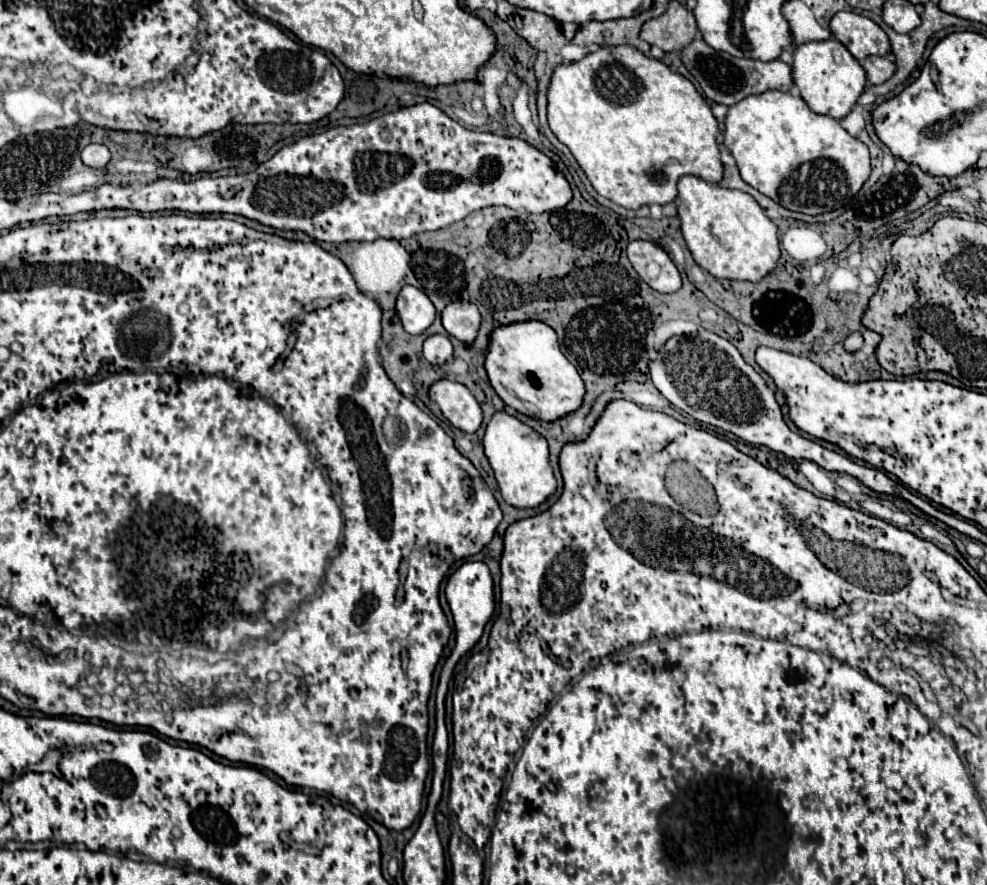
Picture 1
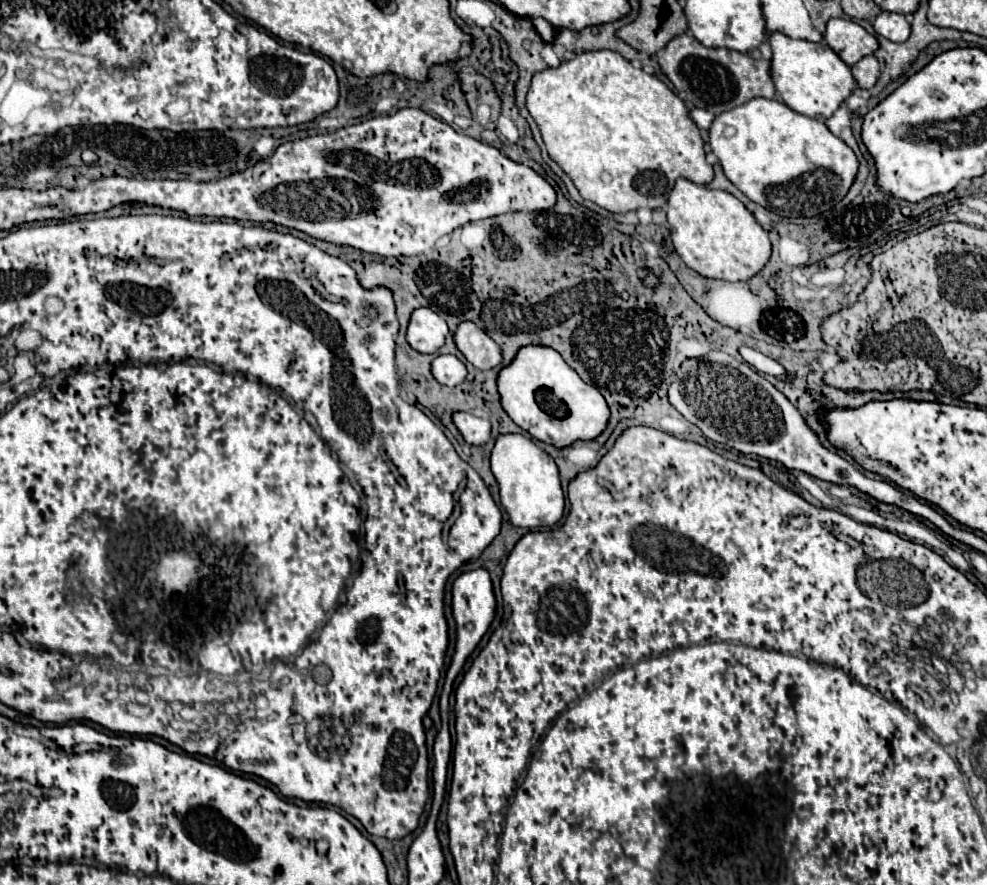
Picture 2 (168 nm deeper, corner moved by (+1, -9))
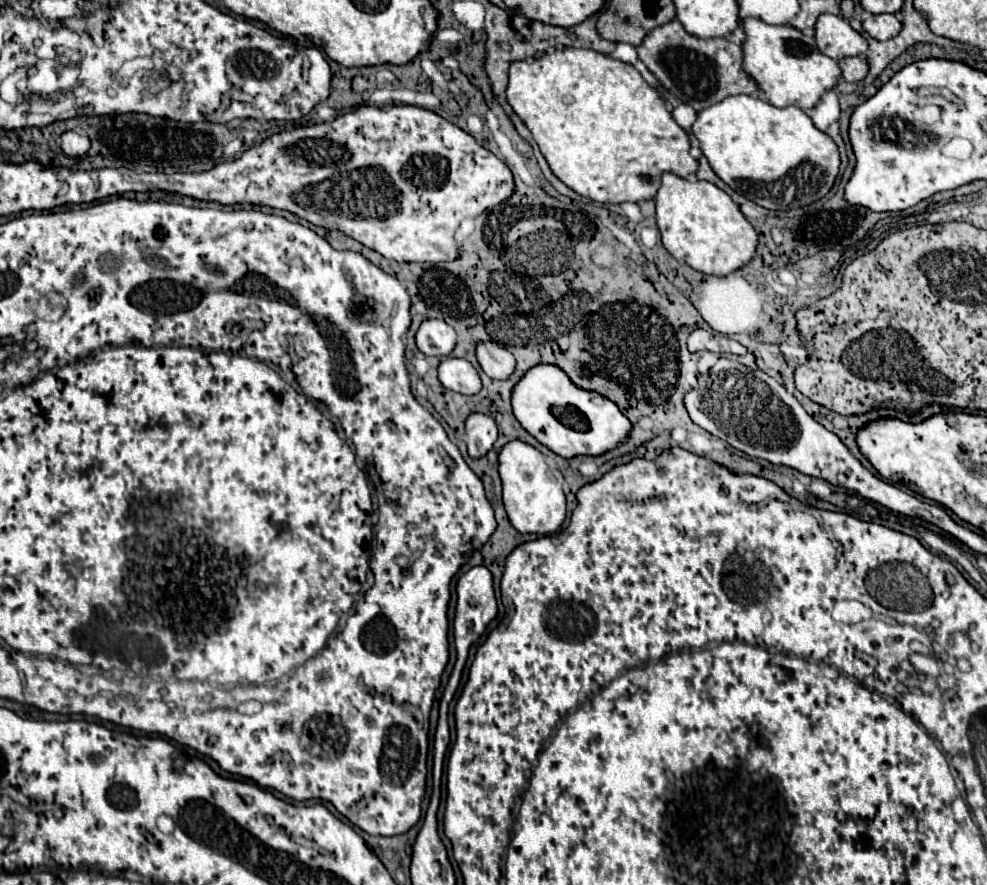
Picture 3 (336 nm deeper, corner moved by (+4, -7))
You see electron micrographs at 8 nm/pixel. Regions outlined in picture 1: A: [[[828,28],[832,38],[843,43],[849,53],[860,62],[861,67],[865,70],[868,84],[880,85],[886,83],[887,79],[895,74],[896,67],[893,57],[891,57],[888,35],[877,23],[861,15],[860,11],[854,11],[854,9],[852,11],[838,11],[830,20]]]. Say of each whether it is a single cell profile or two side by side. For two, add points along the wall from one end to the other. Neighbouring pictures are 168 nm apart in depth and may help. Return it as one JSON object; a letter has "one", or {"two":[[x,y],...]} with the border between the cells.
{"A":{"two":[[890,55],[869,54],[860,62]]}}

